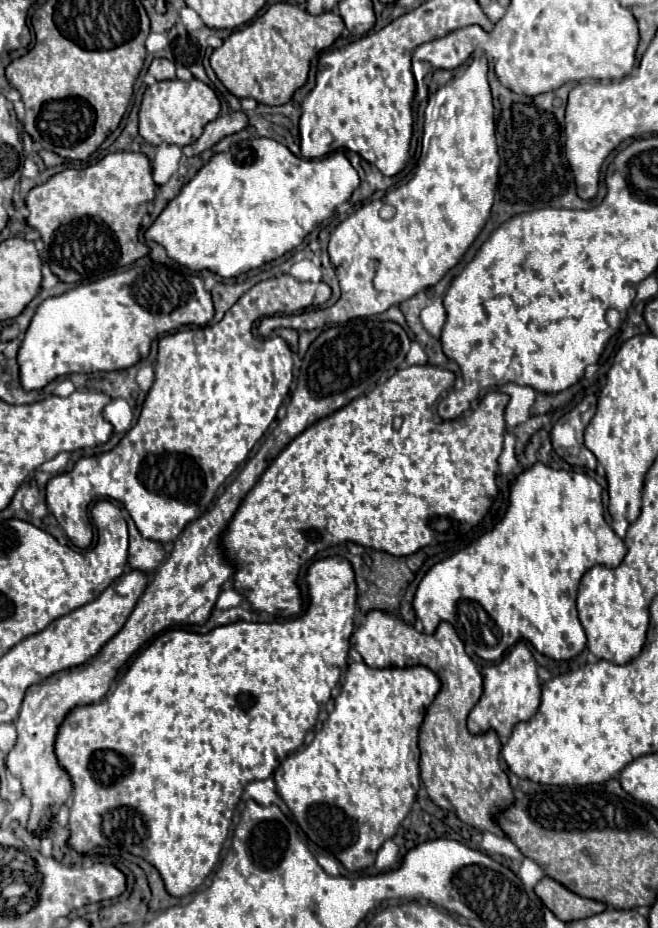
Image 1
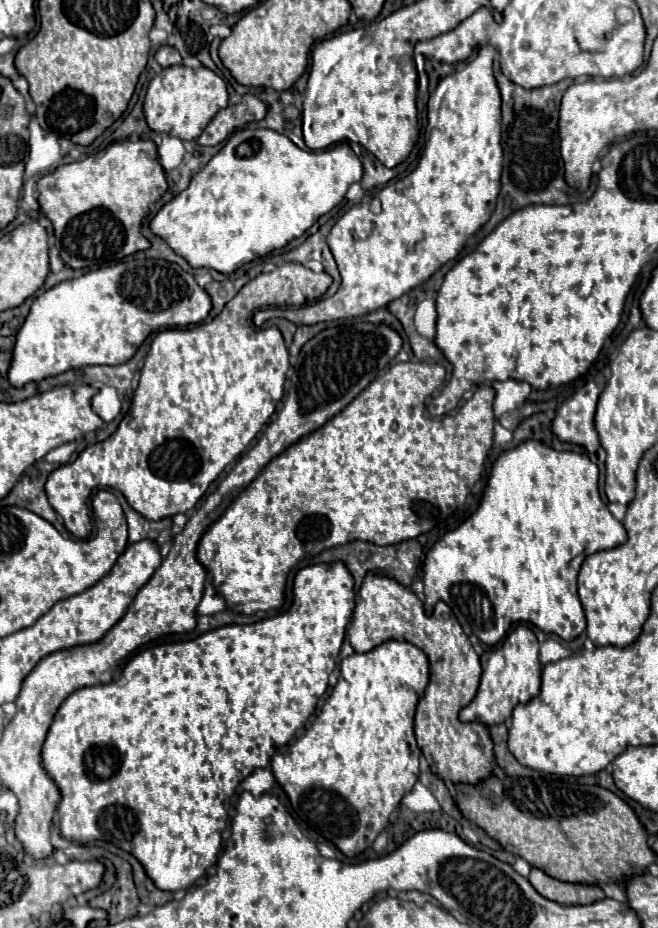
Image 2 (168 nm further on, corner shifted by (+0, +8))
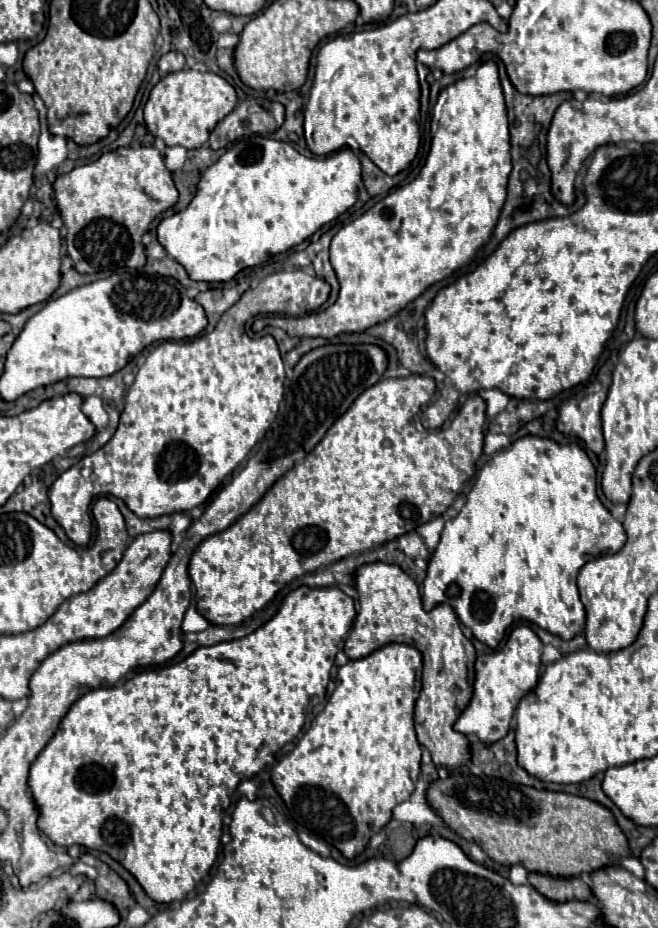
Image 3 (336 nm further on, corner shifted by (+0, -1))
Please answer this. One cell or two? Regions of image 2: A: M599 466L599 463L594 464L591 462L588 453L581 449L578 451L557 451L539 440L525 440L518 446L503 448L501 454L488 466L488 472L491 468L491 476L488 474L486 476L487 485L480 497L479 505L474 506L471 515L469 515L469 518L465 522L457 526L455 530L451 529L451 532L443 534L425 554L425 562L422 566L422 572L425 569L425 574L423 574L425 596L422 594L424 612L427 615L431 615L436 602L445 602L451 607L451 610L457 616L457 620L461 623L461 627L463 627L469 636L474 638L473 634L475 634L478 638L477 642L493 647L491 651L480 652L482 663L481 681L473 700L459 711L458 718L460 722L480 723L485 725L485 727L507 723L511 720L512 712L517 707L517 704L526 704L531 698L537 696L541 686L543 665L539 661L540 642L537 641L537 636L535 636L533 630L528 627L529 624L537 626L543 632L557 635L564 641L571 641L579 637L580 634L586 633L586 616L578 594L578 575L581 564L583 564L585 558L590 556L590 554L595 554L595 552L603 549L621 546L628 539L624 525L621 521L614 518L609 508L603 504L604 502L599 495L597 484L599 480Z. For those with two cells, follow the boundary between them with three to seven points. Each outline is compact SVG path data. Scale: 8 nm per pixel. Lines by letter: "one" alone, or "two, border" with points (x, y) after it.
A: two, border (528, 624), (517, 623), (494, 648)

